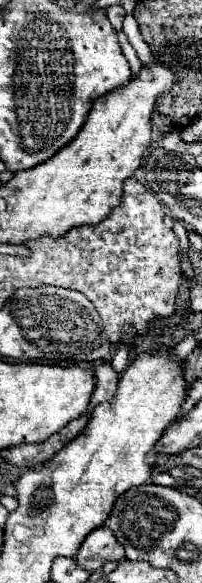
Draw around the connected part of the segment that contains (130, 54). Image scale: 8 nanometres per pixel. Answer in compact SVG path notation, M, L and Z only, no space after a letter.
M118 31L117 36L121 50L132 70L132 75L133 76L138 75L138 73L141 70L141 62L136 54L136 51L128 41L128 38L123 31Z

